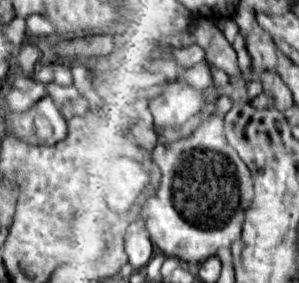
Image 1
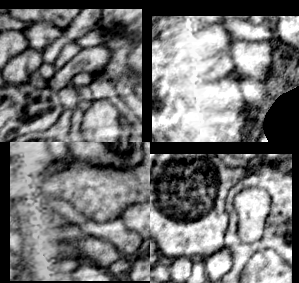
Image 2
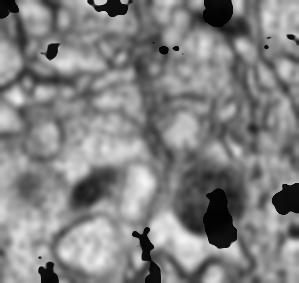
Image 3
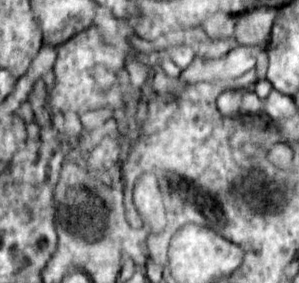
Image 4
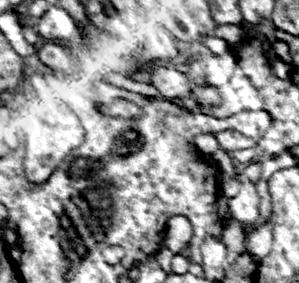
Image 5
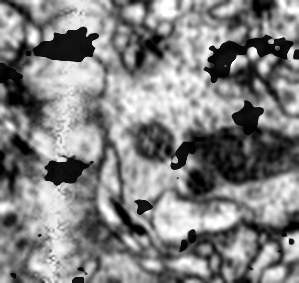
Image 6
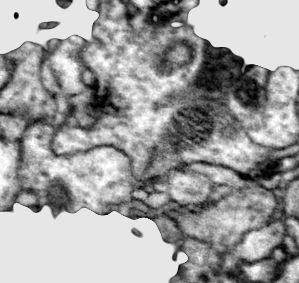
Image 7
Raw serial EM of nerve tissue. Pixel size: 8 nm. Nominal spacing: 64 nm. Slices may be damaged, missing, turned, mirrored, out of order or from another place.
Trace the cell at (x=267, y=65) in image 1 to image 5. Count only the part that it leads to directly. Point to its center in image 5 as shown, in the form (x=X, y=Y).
(x=289, y=15)

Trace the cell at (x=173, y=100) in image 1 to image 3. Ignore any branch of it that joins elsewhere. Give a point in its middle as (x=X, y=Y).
(x=183, y=133)

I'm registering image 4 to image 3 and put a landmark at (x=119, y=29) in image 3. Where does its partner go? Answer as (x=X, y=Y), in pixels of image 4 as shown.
(x=170, y=39)

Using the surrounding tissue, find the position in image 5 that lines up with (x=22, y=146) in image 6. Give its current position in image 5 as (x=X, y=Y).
(x=193, y=18)

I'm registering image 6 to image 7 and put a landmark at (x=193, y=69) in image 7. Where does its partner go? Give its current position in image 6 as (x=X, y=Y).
(x=204, y=125)

